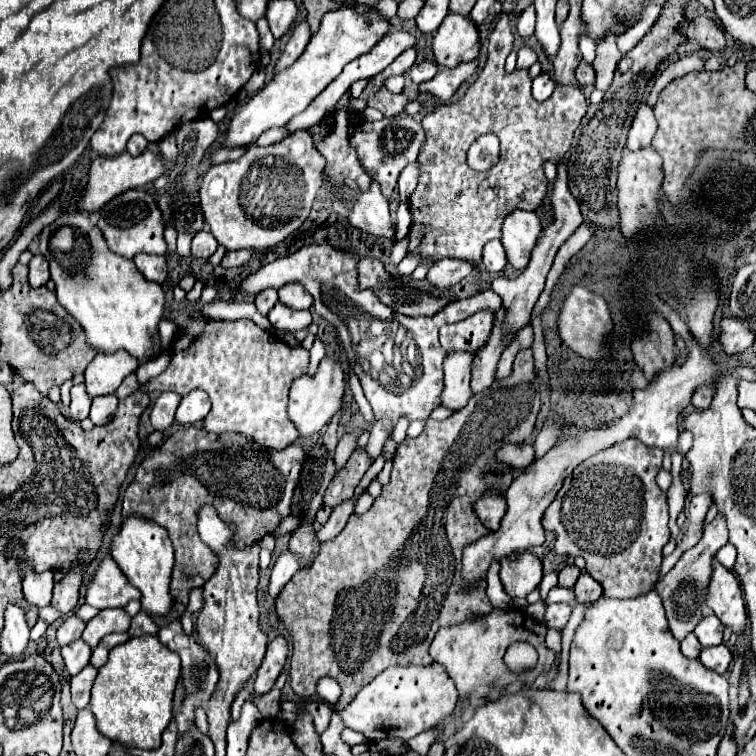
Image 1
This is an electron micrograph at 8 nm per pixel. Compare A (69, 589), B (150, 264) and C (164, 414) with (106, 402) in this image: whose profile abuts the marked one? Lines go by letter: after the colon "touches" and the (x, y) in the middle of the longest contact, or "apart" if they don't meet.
A: apart
B: apart
C: apart

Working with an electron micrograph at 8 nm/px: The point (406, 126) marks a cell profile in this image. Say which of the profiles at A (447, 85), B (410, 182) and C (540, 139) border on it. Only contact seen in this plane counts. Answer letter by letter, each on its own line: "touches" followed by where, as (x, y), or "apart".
A: apart
B: touches (402, 170)
C: touches (424, 142)

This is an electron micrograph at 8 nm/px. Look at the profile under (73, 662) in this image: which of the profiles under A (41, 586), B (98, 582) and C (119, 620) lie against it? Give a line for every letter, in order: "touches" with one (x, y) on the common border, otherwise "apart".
A: apart
B: apart
C: touches (87, 643)

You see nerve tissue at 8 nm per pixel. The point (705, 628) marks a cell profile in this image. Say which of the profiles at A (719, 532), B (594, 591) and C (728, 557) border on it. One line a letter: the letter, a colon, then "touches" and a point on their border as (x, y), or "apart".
A: touches (696, 624)
B: apart
C: apart

